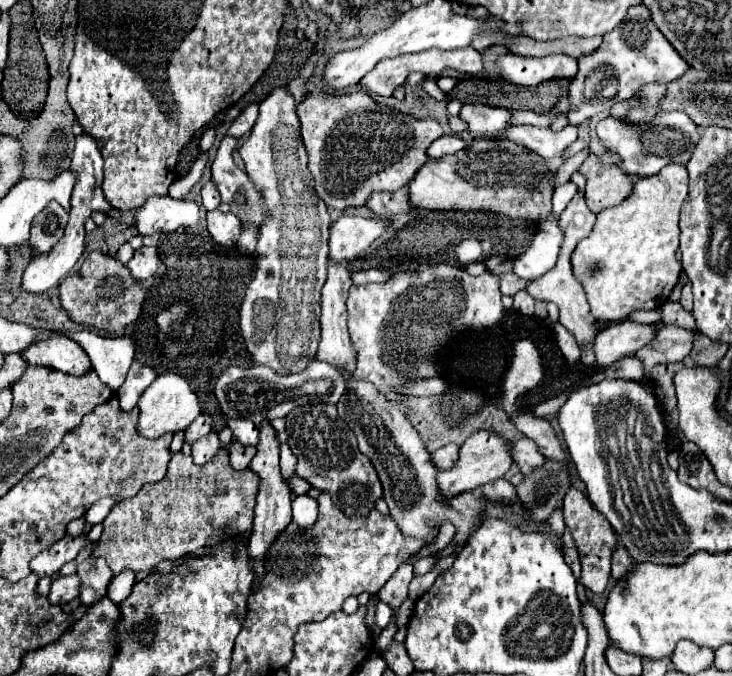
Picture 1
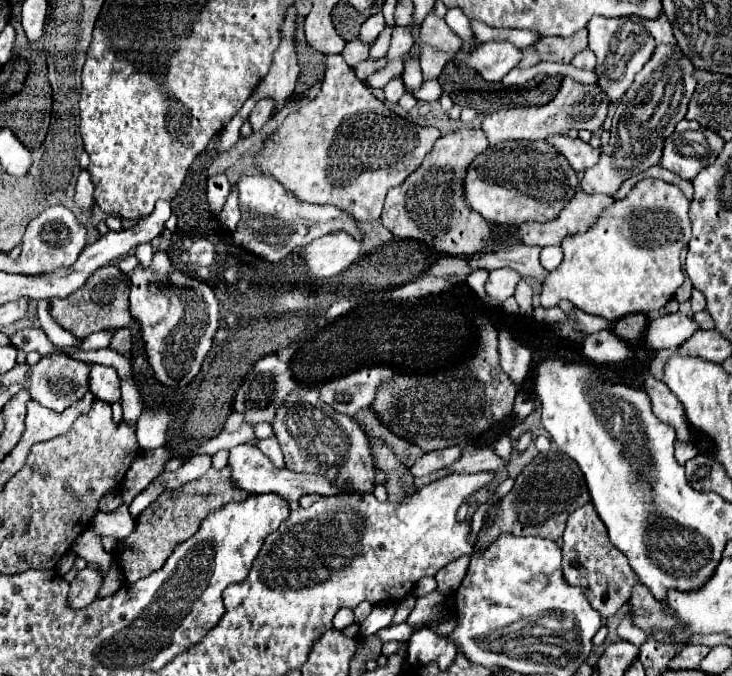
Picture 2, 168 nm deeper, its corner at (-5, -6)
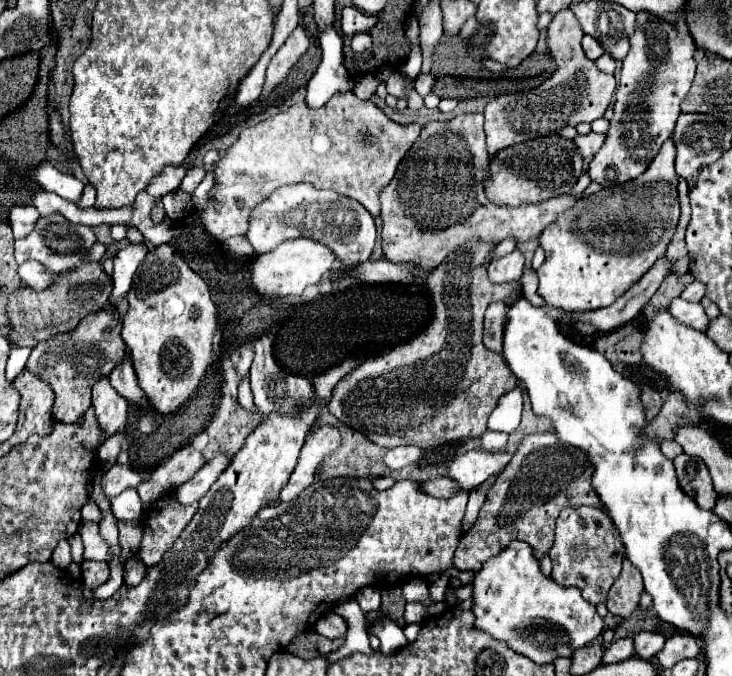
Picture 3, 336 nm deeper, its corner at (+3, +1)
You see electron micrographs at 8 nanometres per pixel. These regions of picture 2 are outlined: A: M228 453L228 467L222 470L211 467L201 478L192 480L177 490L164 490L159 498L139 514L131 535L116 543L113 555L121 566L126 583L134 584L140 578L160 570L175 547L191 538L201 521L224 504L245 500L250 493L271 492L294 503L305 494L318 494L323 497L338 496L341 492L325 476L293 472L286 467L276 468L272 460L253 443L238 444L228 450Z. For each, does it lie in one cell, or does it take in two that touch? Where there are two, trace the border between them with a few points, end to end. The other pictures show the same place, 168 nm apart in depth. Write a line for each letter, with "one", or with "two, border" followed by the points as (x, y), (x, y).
A: two, border (228, 466), (231, 483), (250, 492)

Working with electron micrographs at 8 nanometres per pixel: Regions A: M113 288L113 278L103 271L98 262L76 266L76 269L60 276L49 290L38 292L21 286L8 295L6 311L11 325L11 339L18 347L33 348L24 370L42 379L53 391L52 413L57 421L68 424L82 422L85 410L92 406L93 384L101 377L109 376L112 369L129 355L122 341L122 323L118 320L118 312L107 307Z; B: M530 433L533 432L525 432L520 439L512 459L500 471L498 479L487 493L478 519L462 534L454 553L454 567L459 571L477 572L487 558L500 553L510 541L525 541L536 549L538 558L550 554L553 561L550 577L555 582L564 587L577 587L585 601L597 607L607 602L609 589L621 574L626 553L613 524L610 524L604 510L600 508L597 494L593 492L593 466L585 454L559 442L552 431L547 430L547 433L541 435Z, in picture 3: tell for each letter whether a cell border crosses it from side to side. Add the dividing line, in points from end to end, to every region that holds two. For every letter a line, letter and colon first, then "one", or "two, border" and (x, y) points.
A: two, border (106, 307), (91, 312), (74, 328), (52, 335), (39, 342), (34, 348)
B: two, border (599, 507), (585, 504), (566, 506), (556, 517), (553, 542), (549, 552)

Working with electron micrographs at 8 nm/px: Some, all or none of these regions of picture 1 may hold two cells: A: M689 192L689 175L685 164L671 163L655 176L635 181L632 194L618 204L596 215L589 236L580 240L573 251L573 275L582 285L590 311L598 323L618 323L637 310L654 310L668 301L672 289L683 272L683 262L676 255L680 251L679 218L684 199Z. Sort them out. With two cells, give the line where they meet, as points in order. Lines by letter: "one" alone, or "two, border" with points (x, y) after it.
A: one

